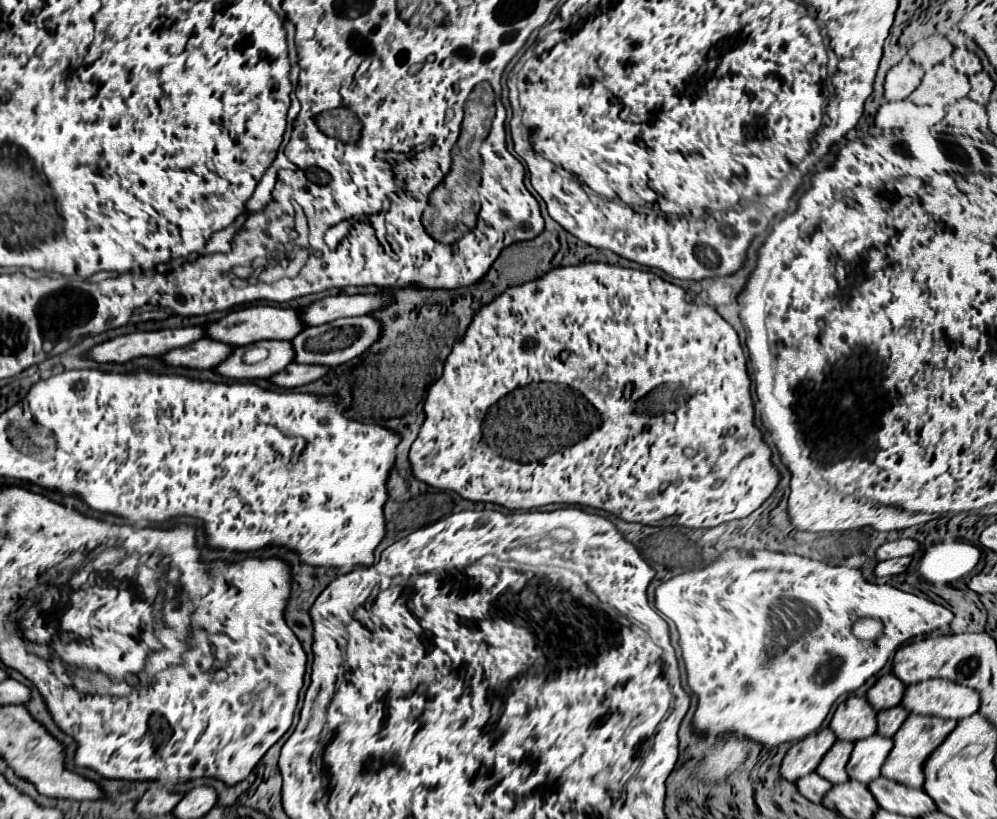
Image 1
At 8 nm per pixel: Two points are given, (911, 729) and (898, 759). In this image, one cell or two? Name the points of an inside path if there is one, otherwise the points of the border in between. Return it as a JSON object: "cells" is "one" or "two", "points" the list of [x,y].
{"cells":"one","points":[[902,745]]}

